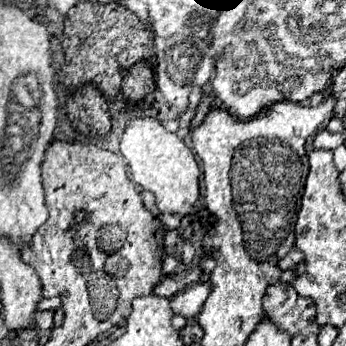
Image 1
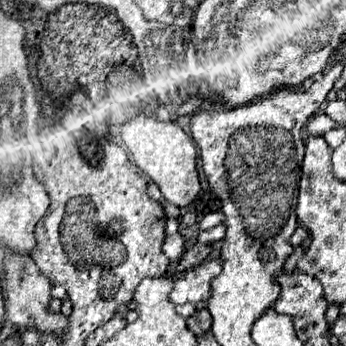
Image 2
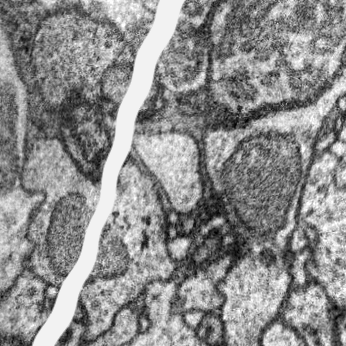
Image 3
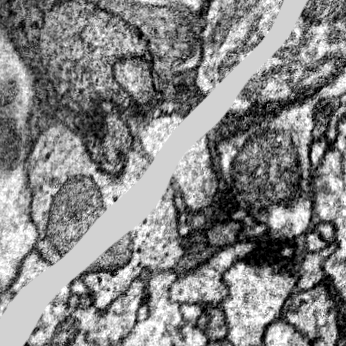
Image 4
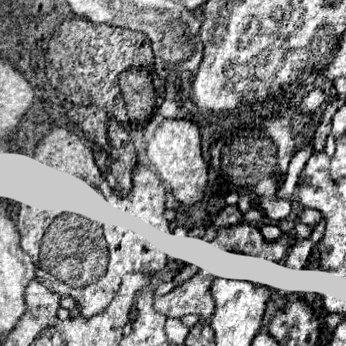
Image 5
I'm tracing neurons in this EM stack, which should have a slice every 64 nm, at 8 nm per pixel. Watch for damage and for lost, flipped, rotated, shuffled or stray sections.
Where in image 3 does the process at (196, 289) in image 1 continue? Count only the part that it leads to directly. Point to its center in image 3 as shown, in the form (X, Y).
(201, 293)

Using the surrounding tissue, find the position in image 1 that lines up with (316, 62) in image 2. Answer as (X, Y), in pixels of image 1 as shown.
(322, 83)

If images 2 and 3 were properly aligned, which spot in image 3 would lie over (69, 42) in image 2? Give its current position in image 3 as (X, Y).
(65, 37)

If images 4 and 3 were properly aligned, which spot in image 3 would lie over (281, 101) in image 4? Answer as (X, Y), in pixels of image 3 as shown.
(281, 109)

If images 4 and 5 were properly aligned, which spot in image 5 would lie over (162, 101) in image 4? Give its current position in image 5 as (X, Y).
(163, 105)

